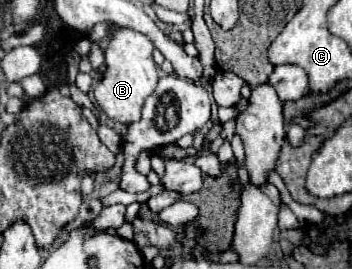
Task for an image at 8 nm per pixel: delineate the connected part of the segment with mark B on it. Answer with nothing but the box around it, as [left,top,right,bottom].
[94,29,158,125]

